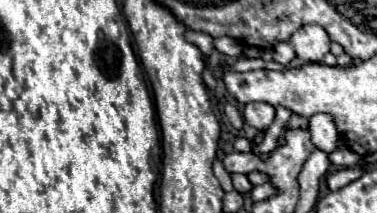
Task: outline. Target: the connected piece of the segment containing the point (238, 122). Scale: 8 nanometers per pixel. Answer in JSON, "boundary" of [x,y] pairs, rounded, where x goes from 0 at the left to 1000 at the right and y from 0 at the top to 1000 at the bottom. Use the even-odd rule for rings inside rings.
{"boundary":[[[599,479],[594,493],[594,531],[621,601],[629,610],[642,606],[647,587],[647,559],[626,502]]]}

